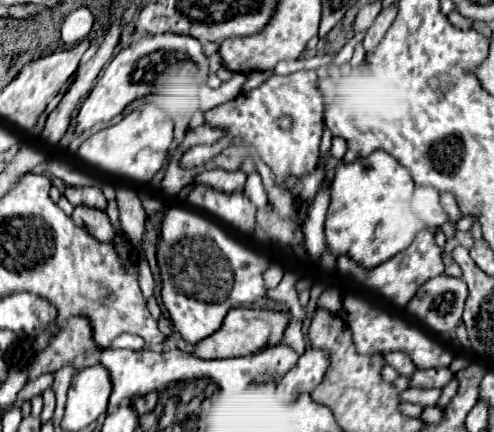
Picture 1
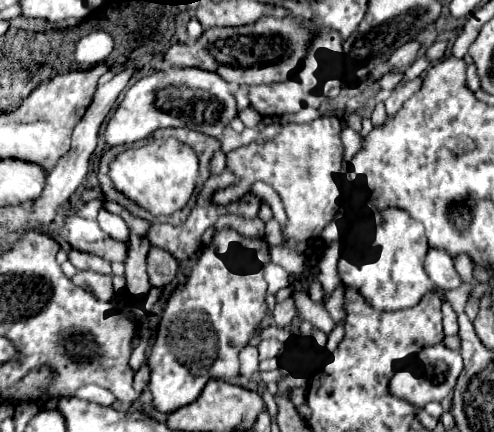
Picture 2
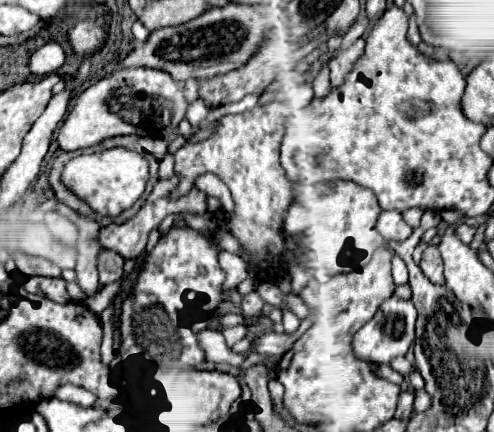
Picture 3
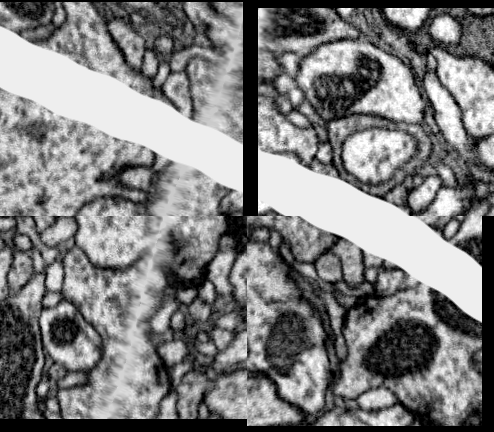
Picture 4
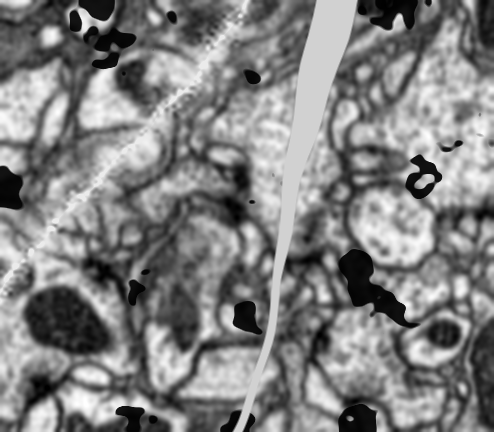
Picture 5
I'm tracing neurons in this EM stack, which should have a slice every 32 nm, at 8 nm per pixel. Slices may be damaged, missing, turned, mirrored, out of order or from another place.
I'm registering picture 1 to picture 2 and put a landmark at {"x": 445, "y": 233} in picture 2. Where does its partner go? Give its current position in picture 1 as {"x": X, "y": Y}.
{"x": 433, "y": 175}

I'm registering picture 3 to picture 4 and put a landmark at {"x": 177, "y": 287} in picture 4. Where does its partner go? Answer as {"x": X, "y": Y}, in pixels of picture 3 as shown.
{"x": 278, "y": 291}

